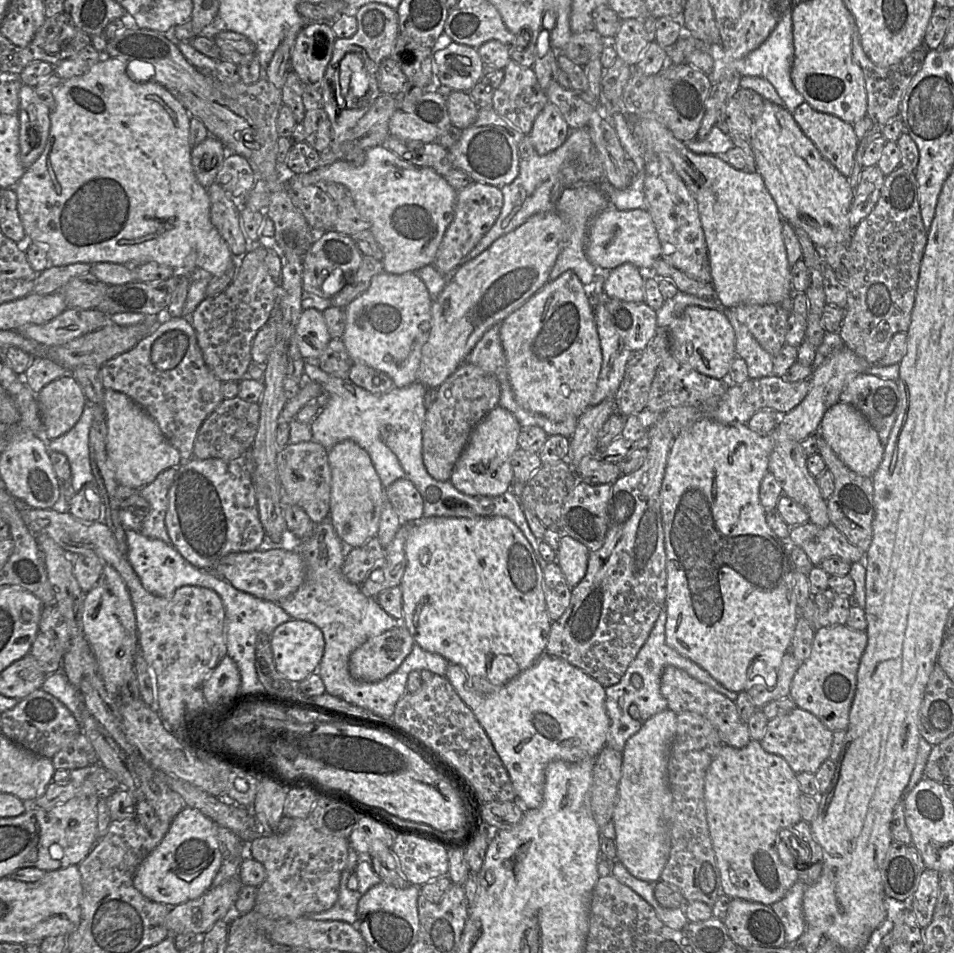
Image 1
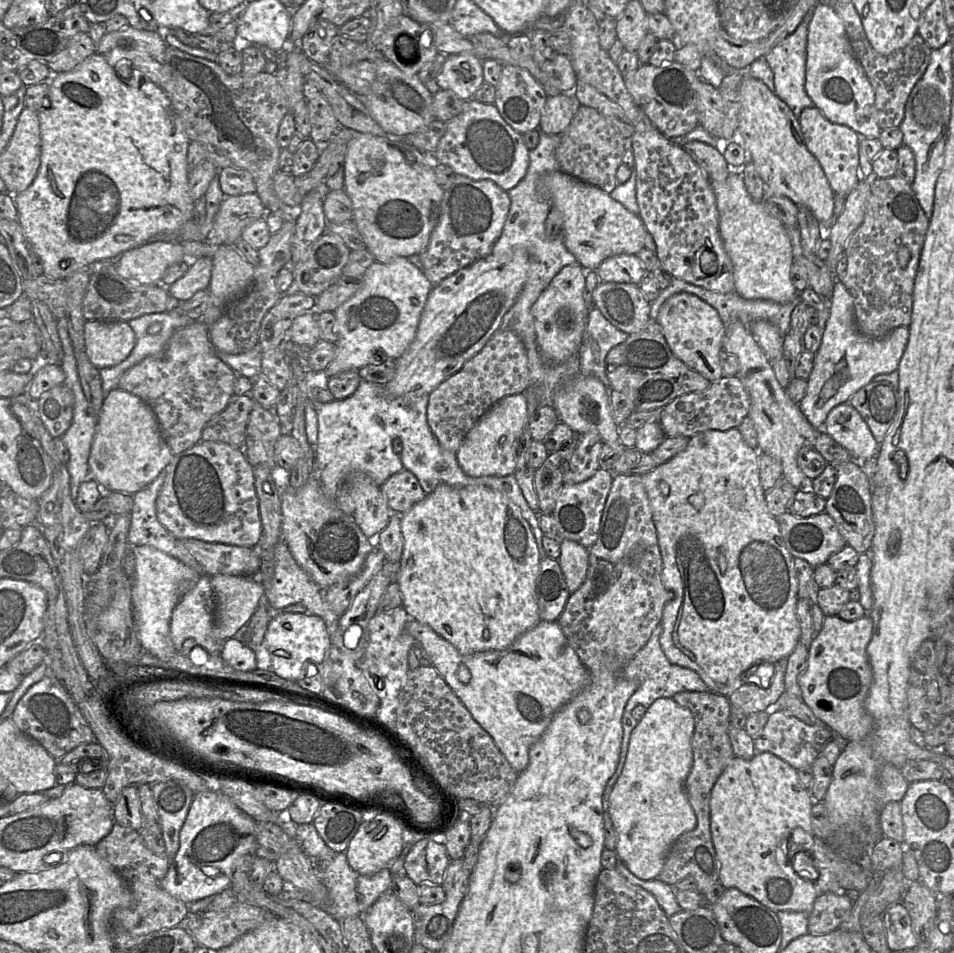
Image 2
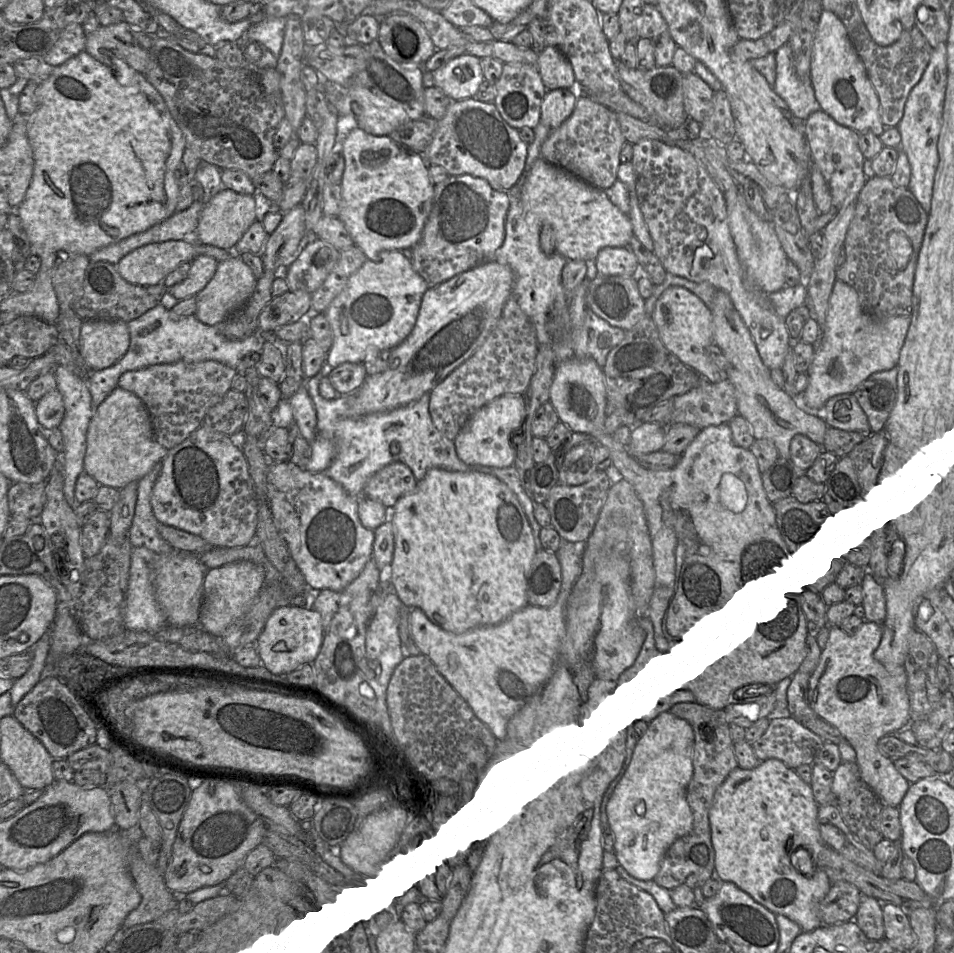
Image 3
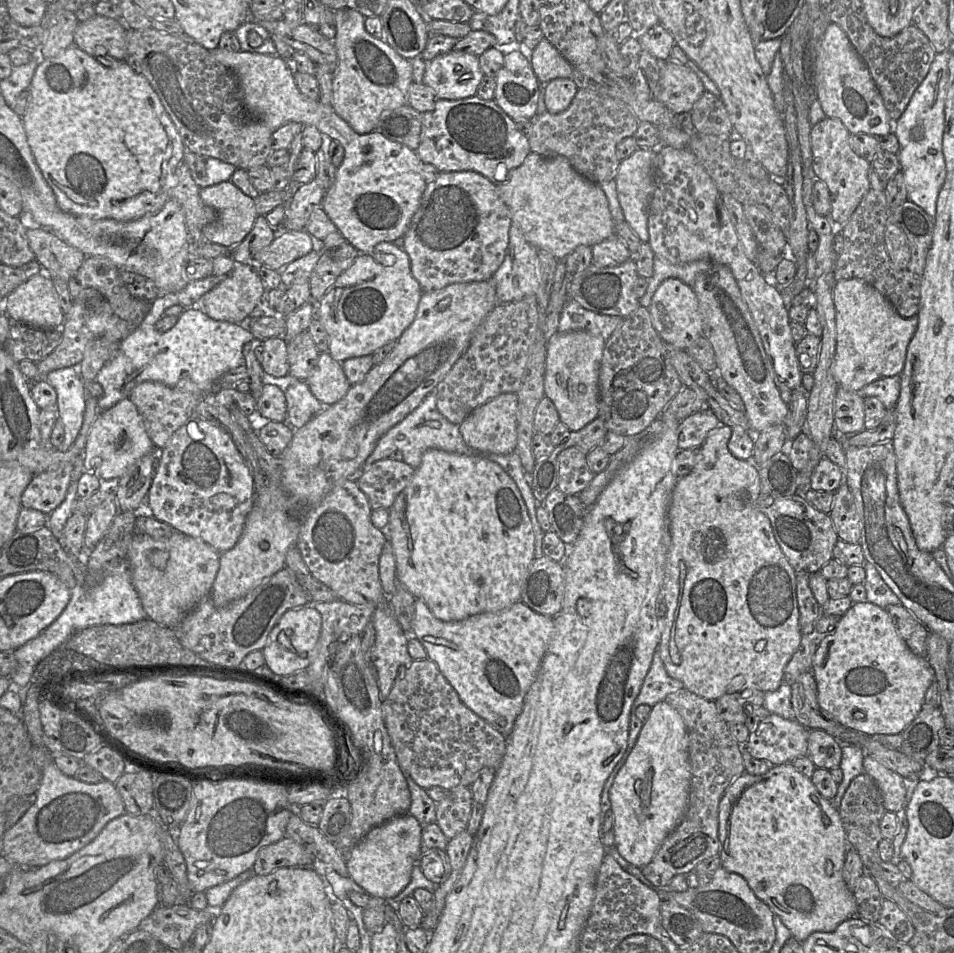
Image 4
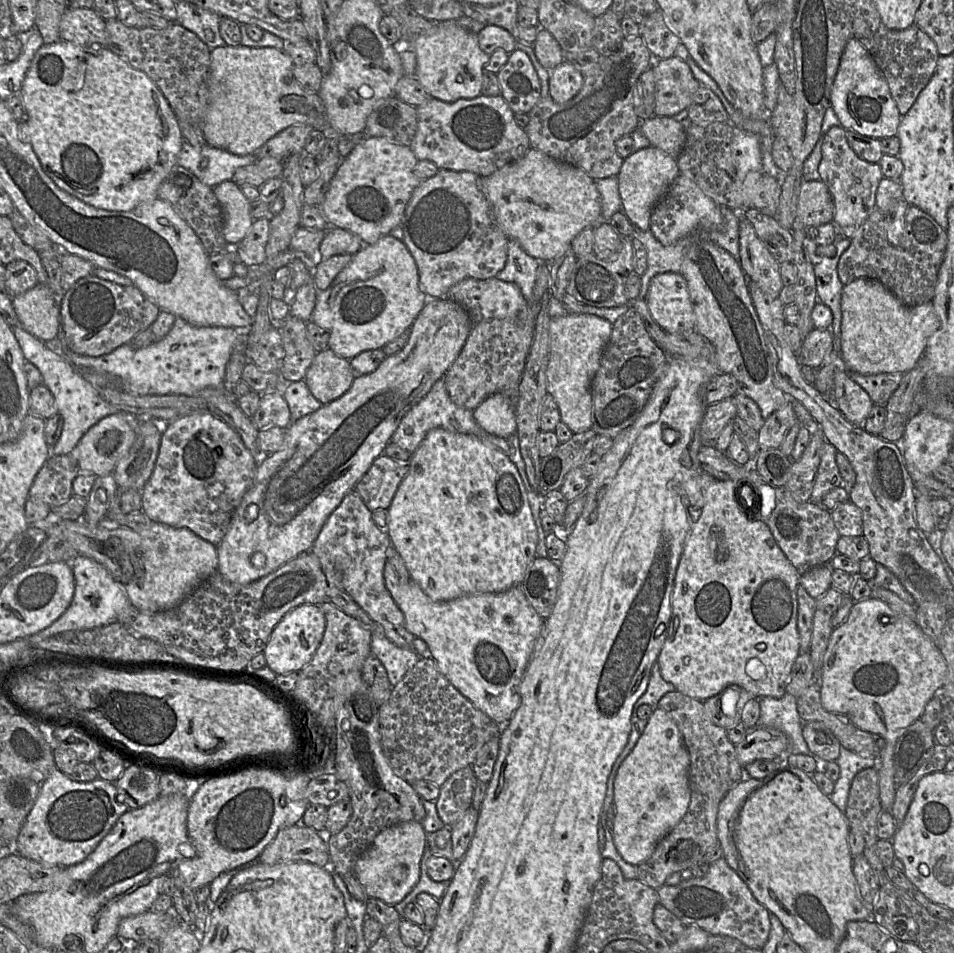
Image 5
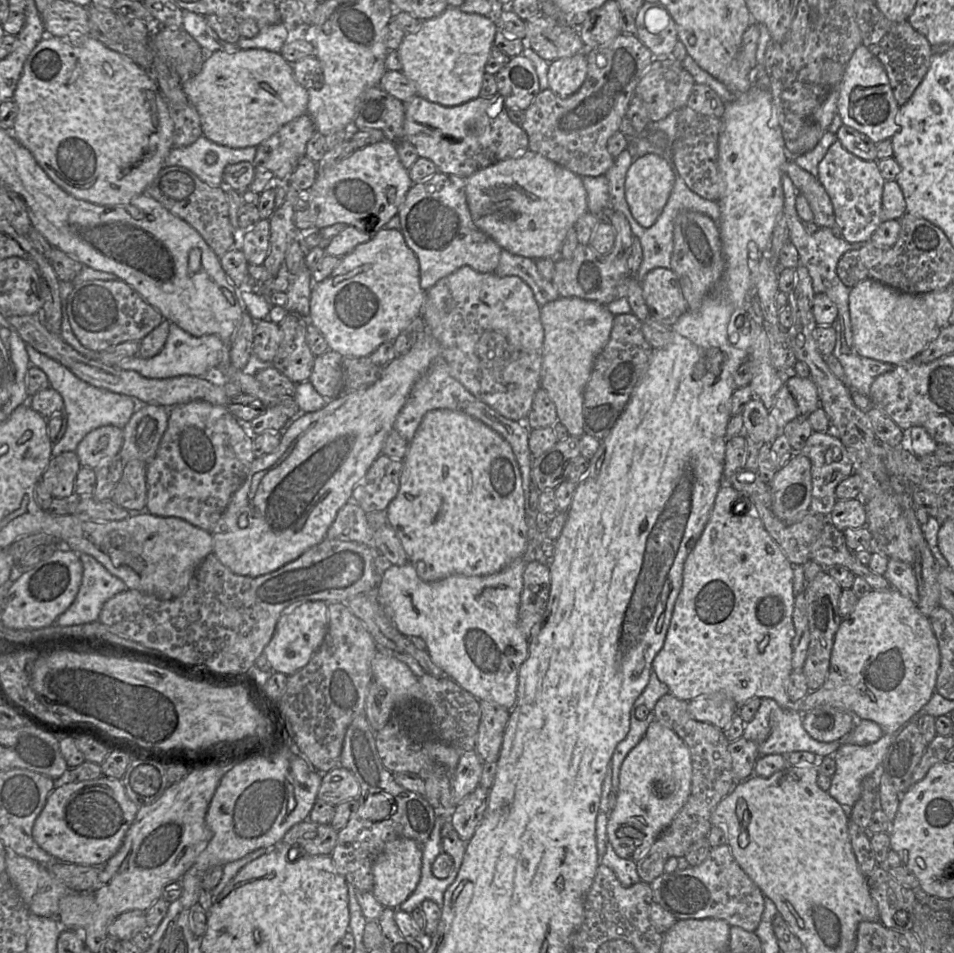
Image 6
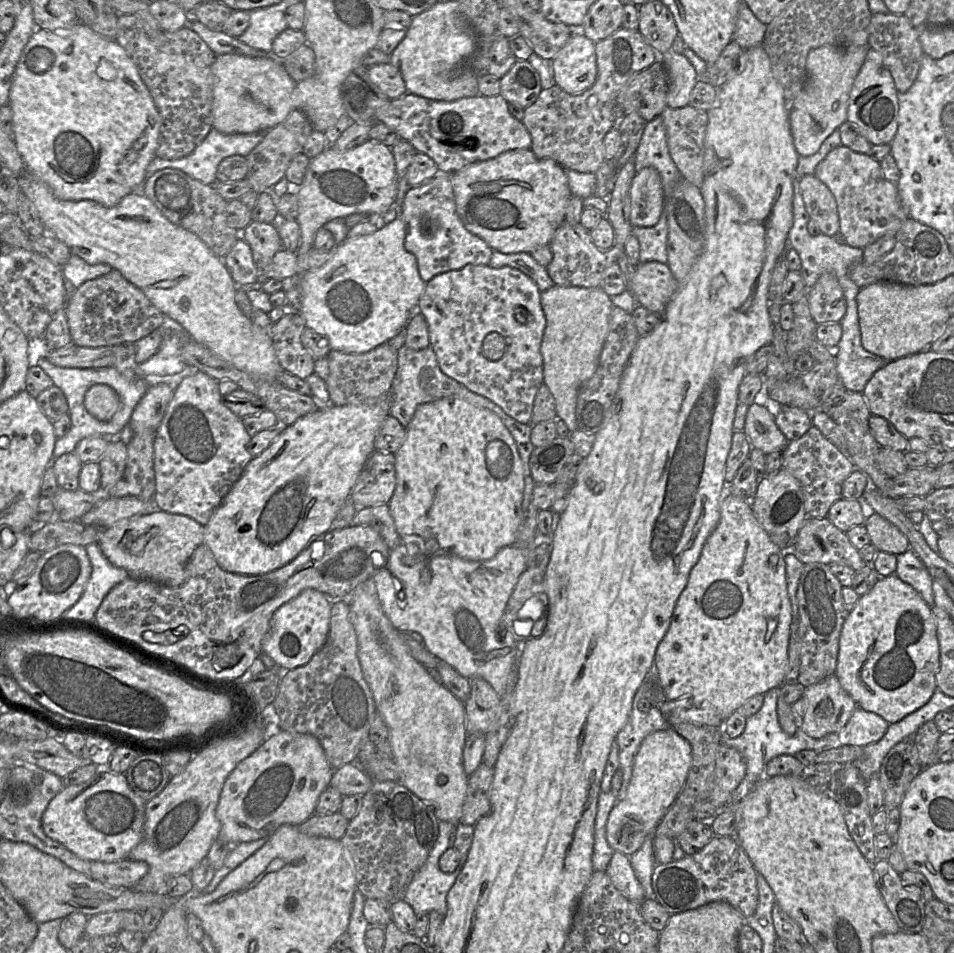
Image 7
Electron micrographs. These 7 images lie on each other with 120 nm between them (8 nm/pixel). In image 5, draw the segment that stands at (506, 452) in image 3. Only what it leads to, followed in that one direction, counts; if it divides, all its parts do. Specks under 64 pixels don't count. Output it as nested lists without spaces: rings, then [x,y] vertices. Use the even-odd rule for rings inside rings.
[[[505,393],[487,397],[474,411],[477,424],[487,433],[509,437],[517,432],[516,409]]]

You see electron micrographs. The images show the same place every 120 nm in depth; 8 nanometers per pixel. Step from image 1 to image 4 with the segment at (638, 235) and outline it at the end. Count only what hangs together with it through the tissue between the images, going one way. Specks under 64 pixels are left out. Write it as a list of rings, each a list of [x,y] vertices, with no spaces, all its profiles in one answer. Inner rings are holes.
[[[531,151],[522,165],[512,171],[510,179],[498,187],[503,201],[511,212],[512,223],[520,228],[531,245],[538,250],[550,252],[558,260],[565,261],[579,245],[592,247],[616,235],[609,202],[600,185],[580,174],[563,156],[544,157]]]

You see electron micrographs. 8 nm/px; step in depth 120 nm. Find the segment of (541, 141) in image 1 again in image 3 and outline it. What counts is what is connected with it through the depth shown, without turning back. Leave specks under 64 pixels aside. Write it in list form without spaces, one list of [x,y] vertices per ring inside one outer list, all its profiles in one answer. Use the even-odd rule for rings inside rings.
[[[581,86],[546,90],[541,105],[540,121],[551,129],[558,128],[573,113],[581,94]]]

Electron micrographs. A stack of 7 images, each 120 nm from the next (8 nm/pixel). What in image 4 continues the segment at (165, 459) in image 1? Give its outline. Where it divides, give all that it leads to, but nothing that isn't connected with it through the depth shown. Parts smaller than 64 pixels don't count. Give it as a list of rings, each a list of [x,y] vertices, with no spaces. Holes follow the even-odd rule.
[[[123,399],[100,413],[94,421],[83,452],[83,470],[95,474],[104,484],[113,484],[139,459],[154,450],[137,407],[130,399]]]

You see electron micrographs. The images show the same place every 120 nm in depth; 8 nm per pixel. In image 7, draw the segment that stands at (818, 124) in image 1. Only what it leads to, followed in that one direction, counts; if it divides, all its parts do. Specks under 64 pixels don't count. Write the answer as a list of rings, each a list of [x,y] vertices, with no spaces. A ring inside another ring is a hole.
[[[840,145],[818,163],[814,175],[824,183],[835,198],[839,231],[847,245],[863,249],[883,236],[895,236],[909,217],[905,211],[897,183],[886,180],[880,163],[870,156]]]

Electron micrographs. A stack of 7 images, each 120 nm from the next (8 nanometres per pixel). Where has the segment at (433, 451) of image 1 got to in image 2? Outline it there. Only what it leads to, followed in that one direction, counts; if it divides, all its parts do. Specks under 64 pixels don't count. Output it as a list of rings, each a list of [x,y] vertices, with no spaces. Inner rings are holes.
[[[498,329],[460,370],[429,393],[428,426],[443,449],[456,453],[468,431],[494,404],[506,396],[523,393],[529,385],[527,353],[522,341],[514,332]]]

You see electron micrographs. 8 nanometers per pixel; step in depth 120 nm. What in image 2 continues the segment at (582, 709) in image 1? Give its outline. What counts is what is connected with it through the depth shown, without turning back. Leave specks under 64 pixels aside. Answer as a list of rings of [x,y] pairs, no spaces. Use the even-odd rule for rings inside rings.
[[[414,619],[407,620],[405,630],[415,639],[415,642],[420,643],[431,665],[468,710],[474,721],[490,735],[496,747],[517,774],[527,768],[530,748],[545,733],[555,714],[583,691],[591,681],[588,669],[568,644],[557,621],[541,620],[504,650],[478,652],[470,655],[461,655],[452,644],[429,626]],[[461,662],[470,672],[471,677],[467,684],[461,683],[457,677],[458,666]]]

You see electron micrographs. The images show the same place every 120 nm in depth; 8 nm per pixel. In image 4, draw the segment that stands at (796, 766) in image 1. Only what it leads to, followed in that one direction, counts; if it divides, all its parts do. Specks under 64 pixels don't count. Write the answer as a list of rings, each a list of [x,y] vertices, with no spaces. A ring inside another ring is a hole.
[[[768,714],[754,732],[749,733],[747,742],[742,745],[751,756],[764,760],[770,765],[792,763],[797,757],[808,754],[809,730],[796,720],[788,720],[777,714]]]

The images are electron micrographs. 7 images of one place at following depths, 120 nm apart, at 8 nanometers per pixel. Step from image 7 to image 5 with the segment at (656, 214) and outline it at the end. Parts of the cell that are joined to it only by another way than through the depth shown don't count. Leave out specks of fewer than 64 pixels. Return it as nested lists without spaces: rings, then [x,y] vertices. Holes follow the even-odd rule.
[[[657,147],[642,148],[624,158],[618,173],[619,193],[623,210],[630,222],[642,231],[650,229],[650,218],[656,204],[680,174],[677,158],[670,156]]]

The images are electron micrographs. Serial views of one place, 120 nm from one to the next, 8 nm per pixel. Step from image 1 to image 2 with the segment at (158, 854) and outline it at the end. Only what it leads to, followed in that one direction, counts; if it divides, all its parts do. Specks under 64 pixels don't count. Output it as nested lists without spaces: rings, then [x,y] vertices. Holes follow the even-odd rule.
[[[220,792],[195,793],[179,833],[179,848],[169,862],[160,886],[184,903],[221,892],[230,886],[234,863],[243,855],[255,855],[255,820]]]

